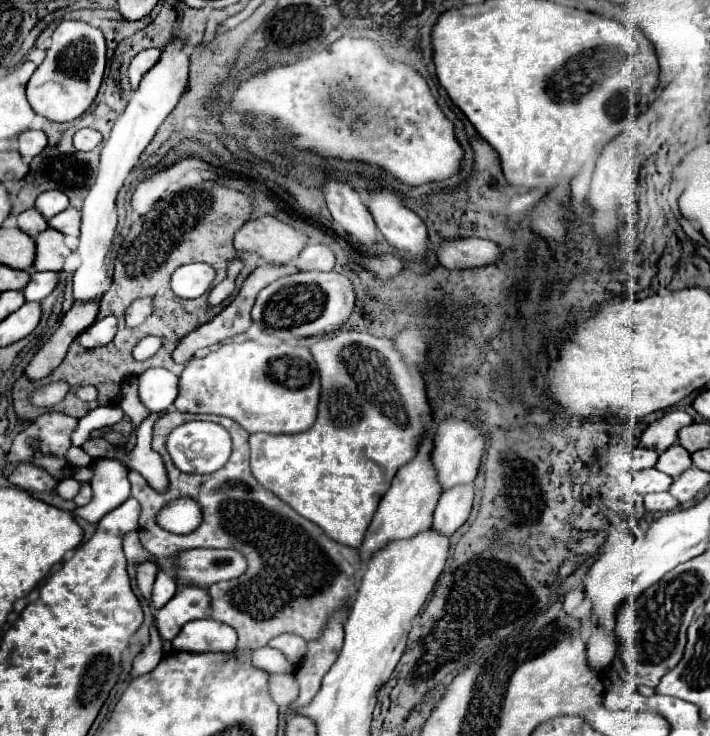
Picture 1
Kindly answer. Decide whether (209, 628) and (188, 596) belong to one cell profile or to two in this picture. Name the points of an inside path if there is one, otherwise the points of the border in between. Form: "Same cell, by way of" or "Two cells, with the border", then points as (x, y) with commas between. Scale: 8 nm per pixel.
Two cells, with the border (171, 641), (179, 634), (179, 631), (181, 631), (181, 629), (188, 622), (209, 617)

